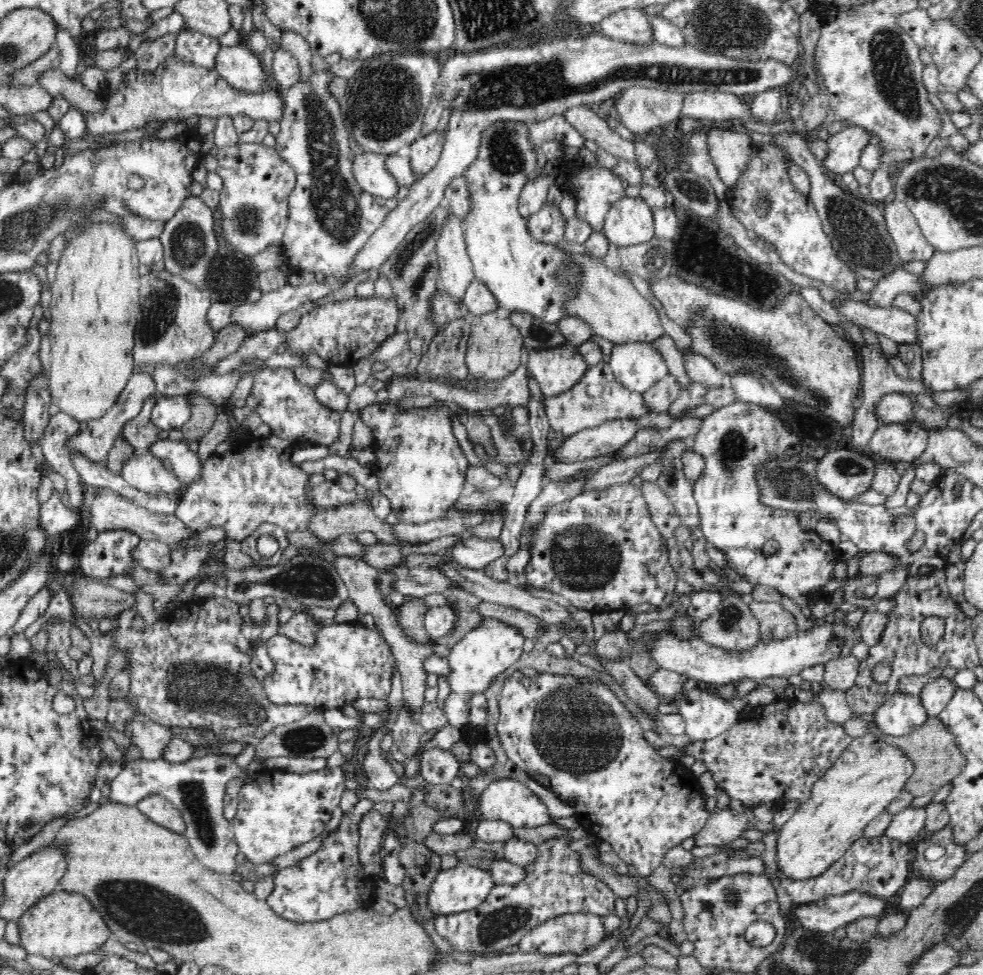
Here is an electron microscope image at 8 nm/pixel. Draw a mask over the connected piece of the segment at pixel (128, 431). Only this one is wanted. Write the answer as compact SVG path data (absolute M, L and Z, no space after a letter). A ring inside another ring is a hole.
M154 396L148 397L143 402L143 407L138 415L126 422L126 426L124 426L122 436L136 452L149 450L154 442L158 443L160 440L169 438L168 431L157 428L152 422L151 410L155 402Z

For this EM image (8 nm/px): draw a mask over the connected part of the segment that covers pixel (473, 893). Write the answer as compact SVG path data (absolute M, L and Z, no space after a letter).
M459 862L453 868L442 869L432 881L428 909L433 918L473 910L488 898L494 885L488 870Z

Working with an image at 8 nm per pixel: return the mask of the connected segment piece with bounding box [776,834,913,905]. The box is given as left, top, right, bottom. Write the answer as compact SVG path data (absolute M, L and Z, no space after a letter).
M885 834L872 838L863 836L855 840L845 855L841 856L827 871L814 878L790 879L780 869L776 870L776 876L780 879L784 890L792 897L794 904L809 904L852 891L862 891L873 898L890 900L900 893L901 888L909 880L909 866L912 857L913 847L911 844L894 840Z

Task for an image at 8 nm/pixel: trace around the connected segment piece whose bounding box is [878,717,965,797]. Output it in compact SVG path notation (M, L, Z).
M929 717L922 726L904 736L887 736L881 731L878 731L878 735L892 746L900 747L908 758L912 759L914 772L906 780L903 790L912 793L914 797L934 794L941 786L952 782L964 770L964 753L956 745L956 737L938 717Z

